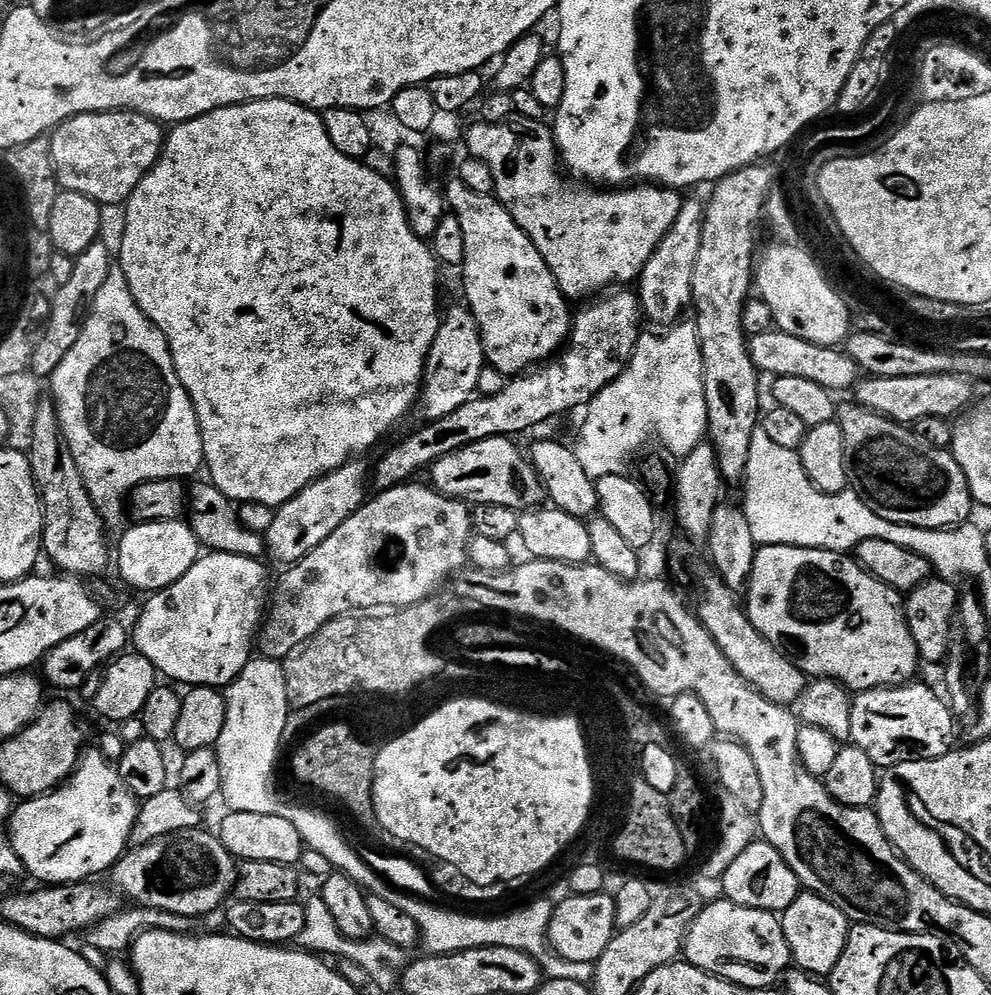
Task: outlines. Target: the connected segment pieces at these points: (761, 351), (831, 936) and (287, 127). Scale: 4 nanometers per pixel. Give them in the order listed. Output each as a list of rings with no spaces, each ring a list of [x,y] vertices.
[[[779,330],[751,337],[748,341],[748,353],[757,372],[765,377],[803,378],[833,394],[851,393],[862,380],[860,367],[843,347],[818,346],[814,342],[806,342],[806,338],[794,338],[794,334]]]
[[[805,891],[783,912],[782,923],[795,967],[817,978],[831,977],[834,966],[838,966],[838,958],[842,958],[842,950],[848,941],[850,927],[848,916],[842,914],[838,906],[826,902],[826,898]]]
[[[252,100],[248,104],[231,104],[228,108],[219,108],[175,125],[167,133],[164,148],[160,151],[160,161],[148,171],[146,178],[142,178],[142,182],[138,182],[134,194],[126,201],[124,210],[124,237],[120,240],[120,252],[118,248],[118,271],[126,274],[126,282],[130,286],[130,294],[134,294],[134,302],[138,302],[146,318],[150,318],[150,322],[154,322],[154,326],[162,330],[170,346],[176,373],[186,394],[192,399],[192,405],[200,423],[206,472],[208,468],[209,474],[212,475],[209,476],[211,483],[215,484],[218,490],[222,490],[222,494],[226,494],[229,500],[240,504],[262,502],[266,506],[277,509],[280,505],[290,502],[299,492],[306,490],[306,486],[310,486],[321,476],[338,470],[353,458],[363,457],[365,455],[363,452],[370,451],[411,408],[417,407],[424,383],[424,364],[428,361],[428,355],[442,319],[442,312],[436,309],[438,261],[433,256],[431,247],[423,239],[416,237],[414,230],[410,228],[403,200],[395,183],[376,174],[374,170],[368,169],[361,161],[346,158],[346,154],[342,154],[342,150],[338,150],[338,146],[330,142],[330,134],[326,134],[324,118],[319,111],[304,108],[301,104],[295,104],[289,100]]]

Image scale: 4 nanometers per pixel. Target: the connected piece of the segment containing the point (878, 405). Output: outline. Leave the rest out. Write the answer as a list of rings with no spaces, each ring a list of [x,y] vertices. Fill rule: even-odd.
[[[948,373],[918,378],[868,376],[855,389],[854,400],[863,408],[868,408],[880,416],[912,426],[916,421],[924,418],[948,420],[959,417],[973,403],[972,388],[974,388],[973,381]]]

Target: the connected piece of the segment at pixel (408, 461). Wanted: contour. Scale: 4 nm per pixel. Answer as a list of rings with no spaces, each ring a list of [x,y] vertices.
[[[616,290],[603,298],[593,299],[589,304],[592,304],[589,308],[575,313],[570,339],[563,351],[559,353],[558,358],[543,366],[533,367],[519,376],[511,377],[505,383],[502,394],[467,400],[465,404],[458,406],[458,410],[454,410],[454,414],[446,414],[446,418],[421,423],[422,426],[417,432],[410,433],[405,440],[400,440],[394,445],[377,462],[376,468],[374,464],[370,472],[371,487],[377,493],[397,488],[415,481],[419,477],[416,476],[419,472],[427,473],[432,465],[437,464],[442,458],[446,458],[446,454],[454,454],[458,450],[462,450],[474,442],[482,442],[486,438],[498,438],[499,436],[516,438],[519,432],[528,432],[531,428],[536,428],[539,424],[544,424],[547,420],[562,415],[563,412],[572,412],[575,408],[580,410],[587,406],[604,387],[618,379],[626,370],[627,364],[634,354],[635,344],[642,333],[640,300],[635,291]]]

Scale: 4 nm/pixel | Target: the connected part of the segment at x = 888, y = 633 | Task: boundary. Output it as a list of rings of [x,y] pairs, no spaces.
[[[766,544],[757,547],[756,557],[753,562],[753,572],[746,593],[746,611],[750,622],[773,646],[780,649],[793,664],[797,664],[797,666],[804,671],[805,677],[836,680],[839,684],[844,685],[849,693],[852,694],[869,692],[875,688],[895,688],[899,685],[909,683],[909,681],[915,677],[912,675],[915,674],[916,667],[921,667],[920,651],[914,642],[912,631],[908,625],[908,619],[904,613],[905,603],[905,597],[901,592],[894,590],[890,586],[886,586],[886,582],[874,578],[874,574],[870,574],[865,570],[865,568],[860,565],[860,561],[851,555],[843,552],[822,550],[821,548],[797,549],[789,544]]]

